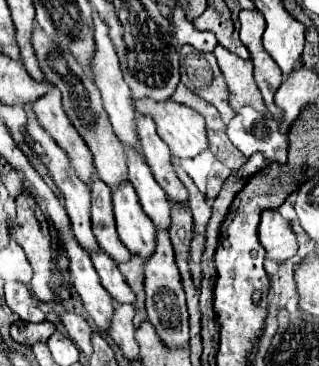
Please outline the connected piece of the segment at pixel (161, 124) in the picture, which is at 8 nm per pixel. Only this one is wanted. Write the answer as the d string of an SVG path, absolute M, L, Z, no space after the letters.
M142 99L136 109L154 117L160 139L170 147L170 153L178 159L192 159L208 149L208 137L204 119L190 107L178 105L174 101L152 101Z

